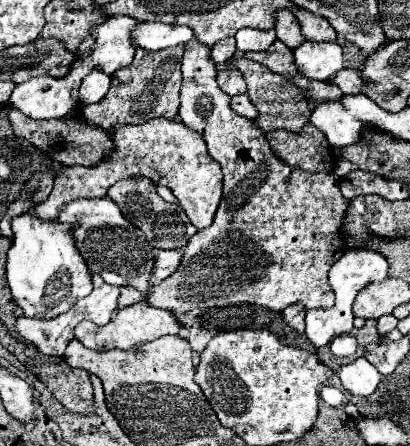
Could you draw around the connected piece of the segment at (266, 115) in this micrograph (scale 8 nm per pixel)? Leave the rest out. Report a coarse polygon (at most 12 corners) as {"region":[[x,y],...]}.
{"region":[[232,57],[264,131],[300,131],[306,93],[246,57]]}

